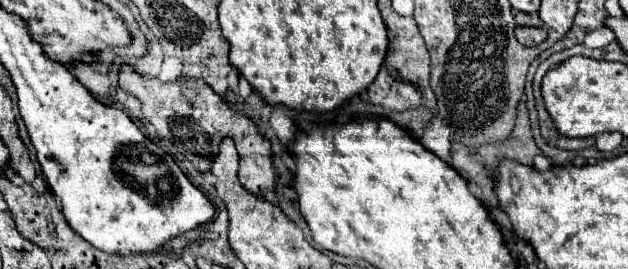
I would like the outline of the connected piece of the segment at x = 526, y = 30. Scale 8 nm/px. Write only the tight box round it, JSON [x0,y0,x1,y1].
[516,27,546,45]

